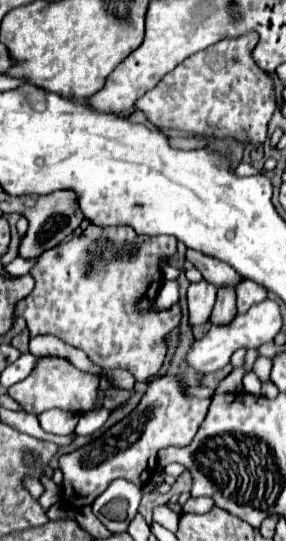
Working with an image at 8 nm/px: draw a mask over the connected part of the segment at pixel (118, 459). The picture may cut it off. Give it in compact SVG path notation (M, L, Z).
M167 376L149 382L139 406L125 420L109 428L105 436L97 438L89 446L61 456L59 466L65 476L63 500L73 508L89 506L115 478L125 478L143 486L157 470L159 448L187 446L195 438L211 400L183 396L181 388L183 384L177 378Z

